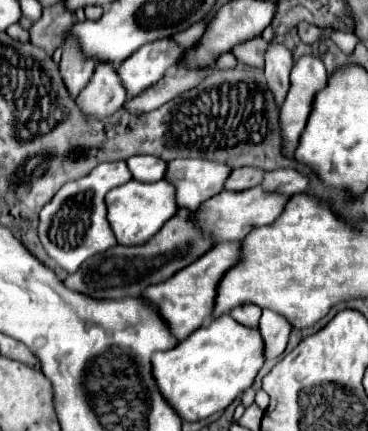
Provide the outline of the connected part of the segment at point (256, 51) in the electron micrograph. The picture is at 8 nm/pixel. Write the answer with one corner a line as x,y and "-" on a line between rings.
255,37
251,41
245,41
241,45
235,45
231,51
235,53
235,57
239,59
239,63
251,65
251,67
265,67
265,51
267,51
267,41
263,41
261,37

